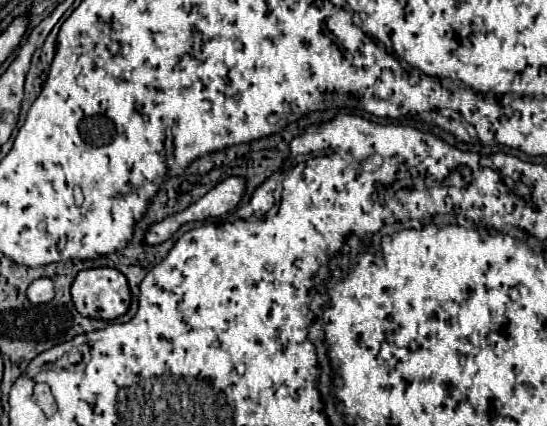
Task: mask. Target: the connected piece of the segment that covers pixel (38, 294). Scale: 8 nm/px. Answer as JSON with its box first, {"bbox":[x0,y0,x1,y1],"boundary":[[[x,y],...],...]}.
{"bbox":[28,277,54,303],"boundary":[[[38,277],[28,287],[28,299],[32,303],[48,303],[54,297],[54,283],[50,277]]]}

